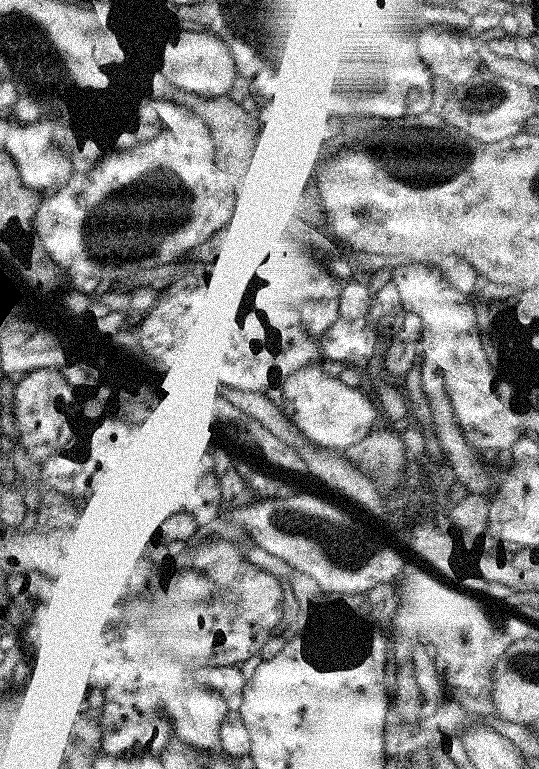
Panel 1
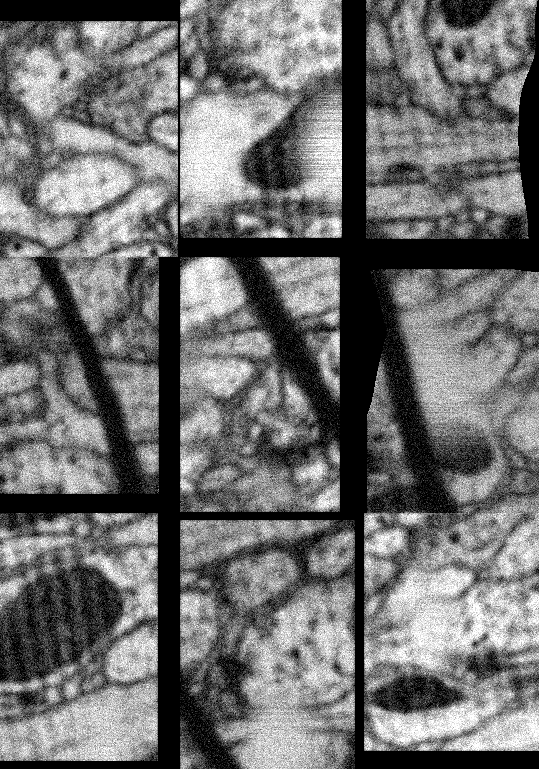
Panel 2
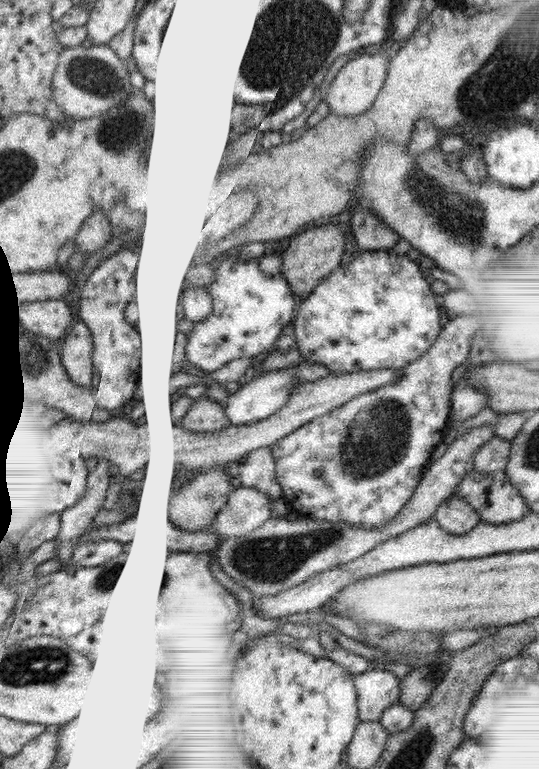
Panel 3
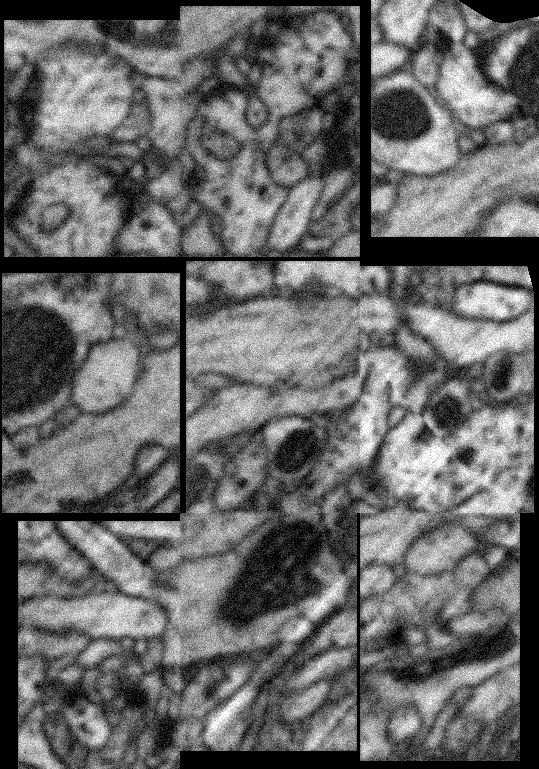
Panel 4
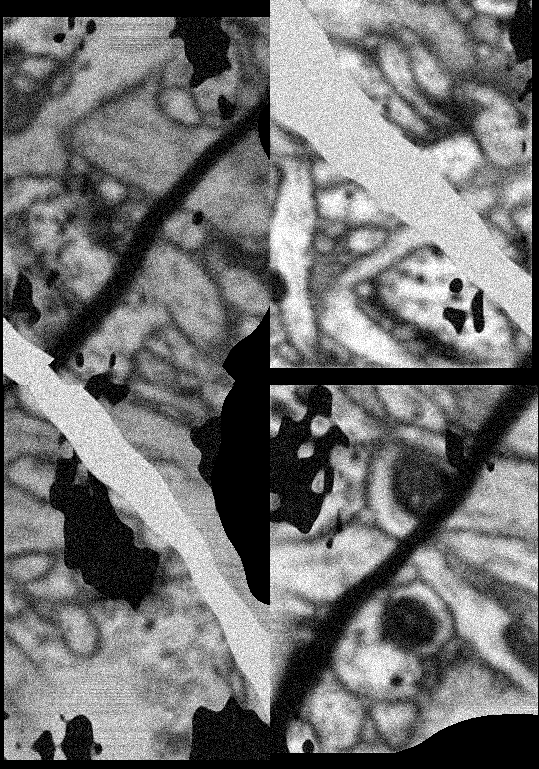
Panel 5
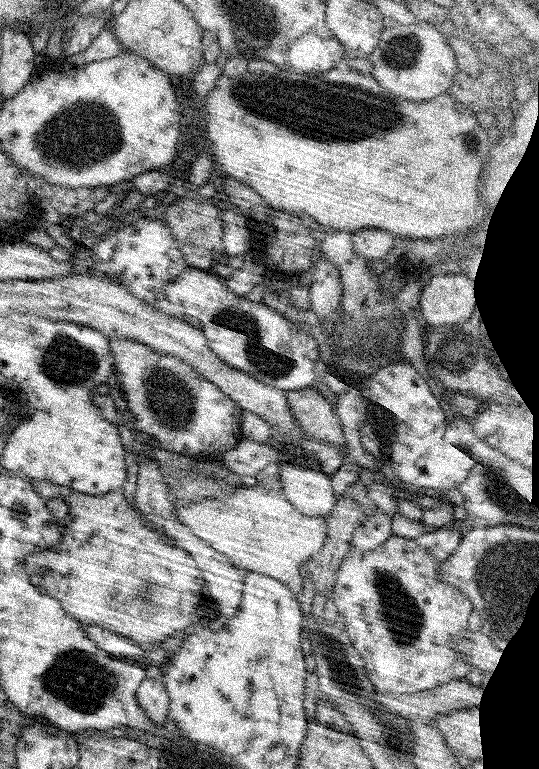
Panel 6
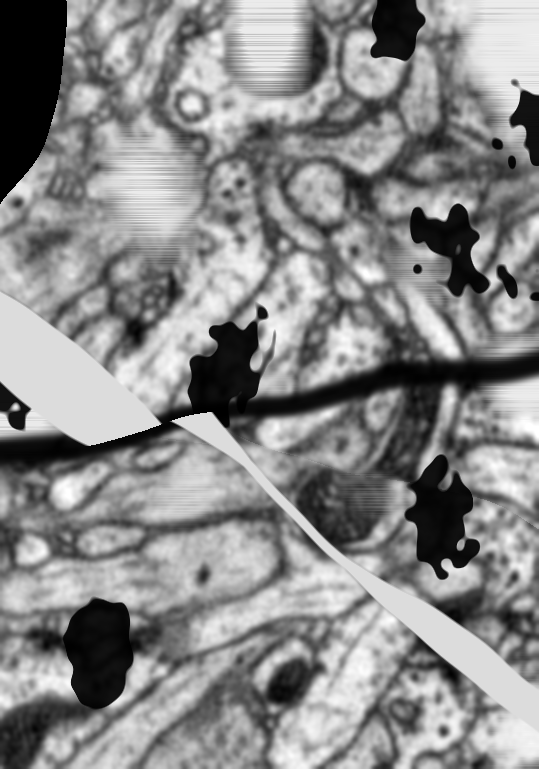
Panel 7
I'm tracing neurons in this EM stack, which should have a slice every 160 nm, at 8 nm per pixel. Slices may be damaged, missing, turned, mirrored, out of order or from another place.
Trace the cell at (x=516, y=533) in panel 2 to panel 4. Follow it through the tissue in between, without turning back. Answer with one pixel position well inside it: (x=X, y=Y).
(x=439, y=551)

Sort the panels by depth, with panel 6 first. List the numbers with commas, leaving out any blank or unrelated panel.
6, 1, 3, 2, 4, 5, 7

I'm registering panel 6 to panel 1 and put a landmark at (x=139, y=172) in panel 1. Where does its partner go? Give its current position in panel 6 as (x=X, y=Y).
(x=70, y=101)

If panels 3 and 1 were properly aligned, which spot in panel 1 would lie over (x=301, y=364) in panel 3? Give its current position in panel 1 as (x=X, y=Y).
(x=303, y=386)

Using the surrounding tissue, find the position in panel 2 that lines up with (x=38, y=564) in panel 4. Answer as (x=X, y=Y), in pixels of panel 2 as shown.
(x=390, y=123)

